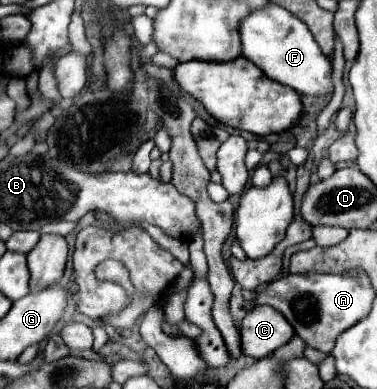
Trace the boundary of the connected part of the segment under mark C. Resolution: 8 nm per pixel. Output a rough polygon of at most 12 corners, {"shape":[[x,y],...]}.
{"shape":[[254,307],[240,323],[244,355],[272,355],[294,335],[284,315]]}

